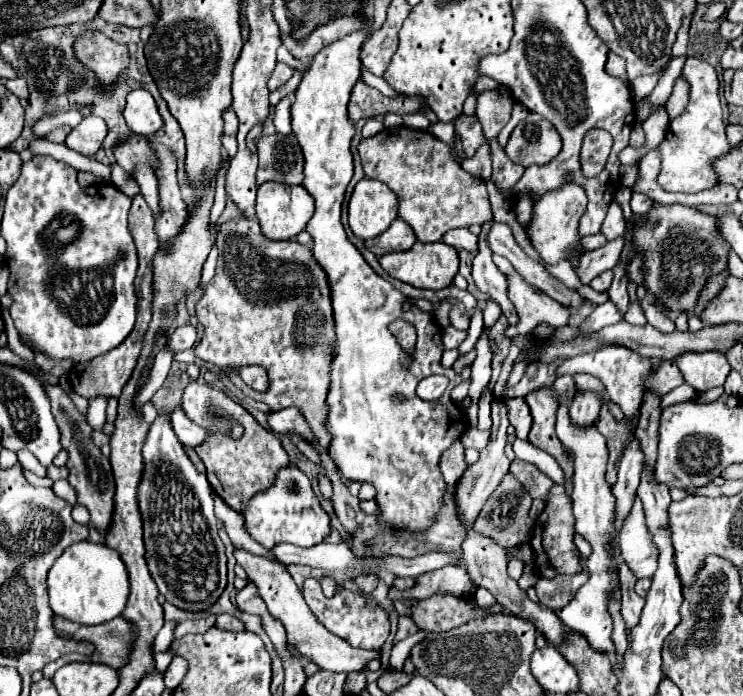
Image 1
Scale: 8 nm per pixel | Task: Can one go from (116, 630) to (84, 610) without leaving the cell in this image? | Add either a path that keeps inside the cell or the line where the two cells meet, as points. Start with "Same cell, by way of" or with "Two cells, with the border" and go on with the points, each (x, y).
Two cells, with the border (55, 616), (66, 618), (66, 620), (77, 622), (81, 625), (100, 625), (104, 622), (112, 621), (114, 618), (121, 617)

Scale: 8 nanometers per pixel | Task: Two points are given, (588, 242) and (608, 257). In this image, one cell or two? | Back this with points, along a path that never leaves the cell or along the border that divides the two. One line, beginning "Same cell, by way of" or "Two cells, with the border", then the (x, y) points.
Two cells, with the border (586, 252), (592, 252), (592, 250), (602, 248), (602, 246), (605, 246), (608, 242)

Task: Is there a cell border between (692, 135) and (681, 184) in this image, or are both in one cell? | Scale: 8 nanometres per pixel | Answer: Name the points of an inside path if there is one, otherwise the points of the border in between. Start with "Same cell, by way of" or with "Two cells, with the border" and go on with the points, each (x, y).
Same cell, by way of (685, 160)

